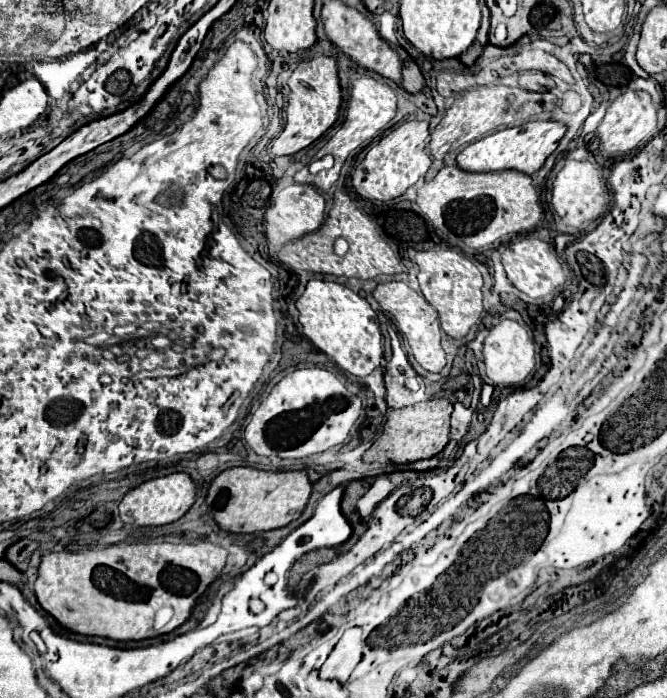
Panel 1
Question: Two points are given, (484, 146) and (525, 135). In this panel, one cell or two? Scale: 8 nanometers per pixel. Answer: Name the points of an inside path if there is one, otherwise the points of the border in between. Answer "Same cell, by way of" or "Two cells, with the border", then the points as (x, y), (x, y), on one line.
Same cell, by way of (524, 136)

